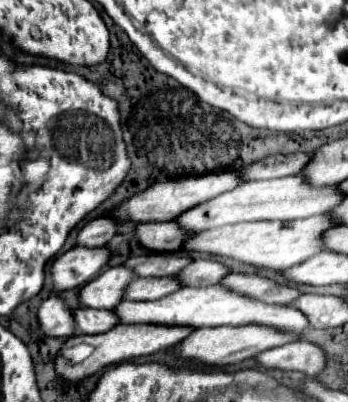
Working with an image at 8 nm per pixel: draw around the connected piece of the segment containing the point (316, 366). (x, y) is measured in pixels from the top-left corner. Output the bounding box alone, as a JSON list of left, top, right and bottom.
[256,340,326,376]

